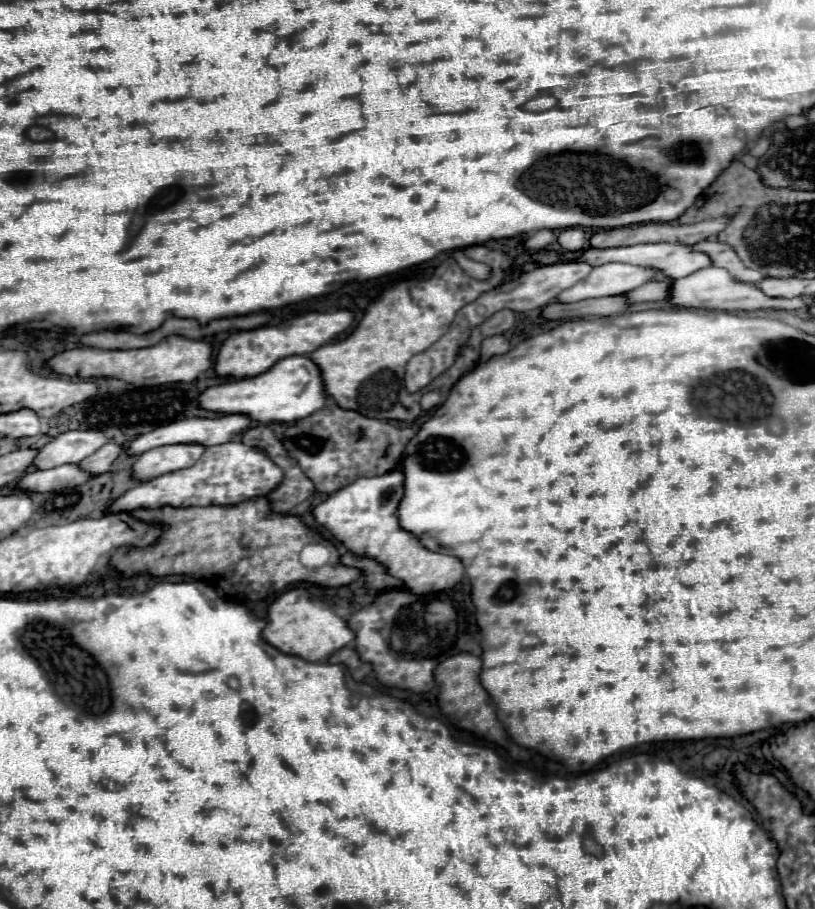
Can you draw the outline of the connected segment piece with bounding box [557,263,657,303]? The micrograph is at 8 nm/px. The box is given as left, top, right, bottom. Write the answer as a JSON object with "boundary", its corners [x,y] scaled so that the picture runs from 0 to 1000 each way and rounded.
{"boundary":[[[742,289],[730,294],[715,309],[686,322],[683,331],[703,333],[725,327],[772,322],[806,303],[804,294],[784,294],[772,289]]]}

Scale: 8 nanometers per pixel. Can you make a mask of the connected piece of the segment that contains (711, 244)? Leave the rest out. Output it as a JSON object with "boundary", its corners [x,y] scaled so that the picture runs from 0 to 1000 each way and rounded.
{"boundary":[[[880,263],[860,265],[860,267],[855,267],[850,274],[867,278],[867,281],[877,287],[877,292],[890,294],[890,296],[892,296],[894,300],[899,300],[904,307],[924,309],[924,311],[926,311],[926,309],[936,309],[939,305],[944,305],[944,303],[936,303],[936,300],[931,300],[931,298],[921,298],[921,296],[912,289],[912,285],[907,285],[907,281],[902,281],[902,276],[897,276],[897,270],[882,267]]]}

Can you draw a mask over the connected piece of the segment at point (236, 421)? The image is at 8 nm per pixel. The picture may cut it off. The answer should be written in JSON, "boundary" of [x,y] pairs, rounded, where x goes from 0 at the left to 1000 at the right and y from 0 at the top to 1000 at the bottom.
{"boundary":[[[286,454],[286,457],[271,457],[271,459],[232,459],[232,461],[225,461],[225,463],[215,463],[215,465],[207,465],[207,468],[200,468],[200,470],[193,470],[173,481],[168,481],[161,490],[158,490],[158,498],[166,501],[166,498],[175,498],[175,496],[183,496],[188,492],[198,492],[198,490],[212,490],[212,487],[247,487],[247,490],[271,490],[271,487],[279,487],[279,485],[286,485],[291,479],[296,479],[296,459],[303,459],[303,457],[296,457],[296,454]]]}

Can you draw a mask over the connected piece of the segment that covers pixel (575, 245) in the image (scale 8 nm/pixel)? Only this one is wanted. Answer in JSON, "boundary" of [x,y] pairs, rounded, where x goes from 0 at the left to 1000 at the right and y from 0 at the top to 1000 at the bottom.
{"boundary":[[[691,252],[686,256],[686,270],[693,274],[693,276],[713,276],[720,267],[720,259],[715,252]]]}

